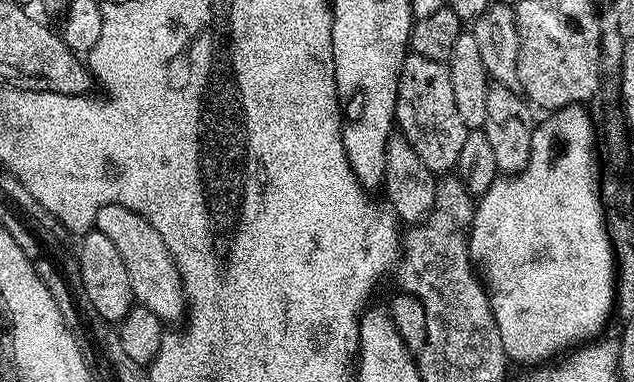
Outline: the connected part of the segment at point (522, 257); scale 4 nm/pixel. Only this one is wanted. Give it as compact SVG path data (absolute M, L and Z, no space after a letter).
M584 104L568 105L556 110L545 122L538 124L531 135L531 155L527 167L512 175L498 175L487 191L478 196L473 211L473 221L469 224L469 257L473 261L476 276L480 277L485 292L489 295L491 311L499 327L499 339L503 339L506 358L510 362L533 363L568 347L589 343L598 336L597 332L609 321L609 312L615 309L615 250L609 238L607 209L601 199L602 178L597 178L597 141L593 138L593 121Z

